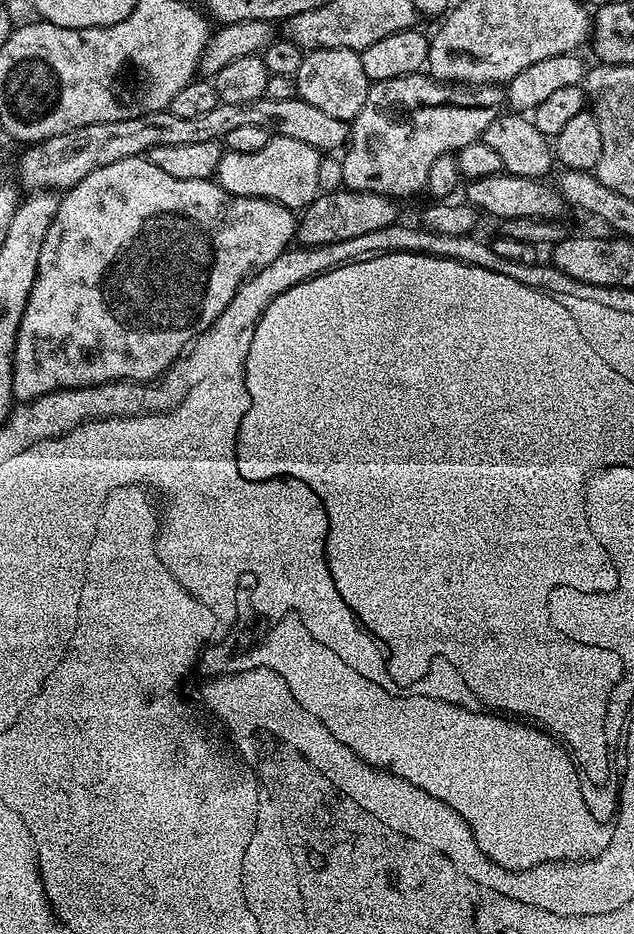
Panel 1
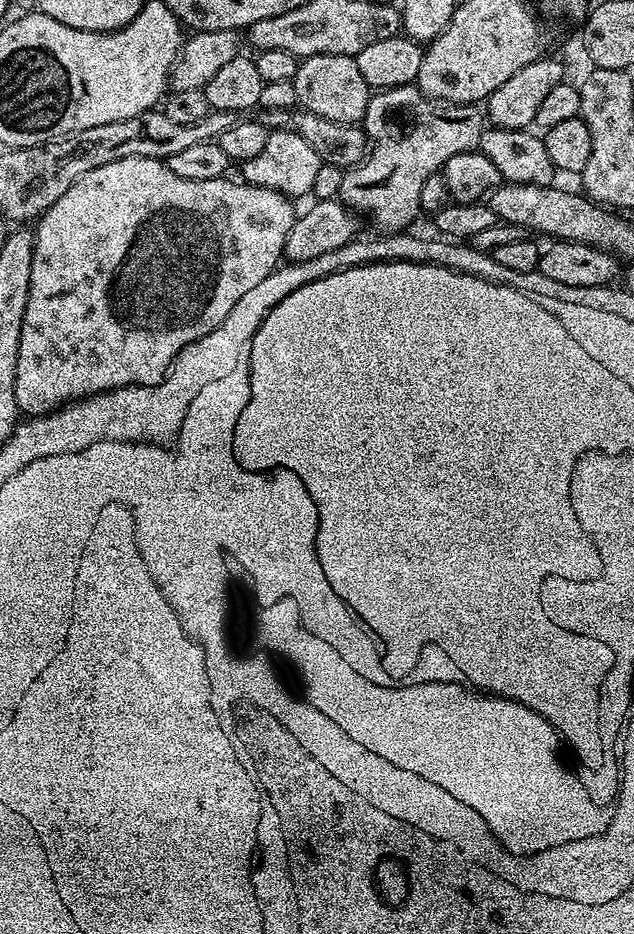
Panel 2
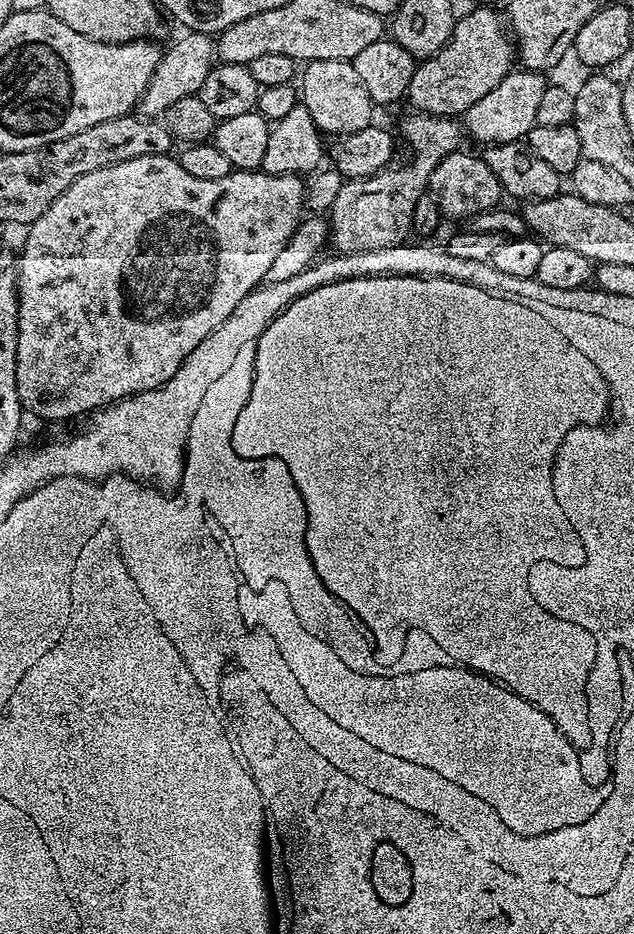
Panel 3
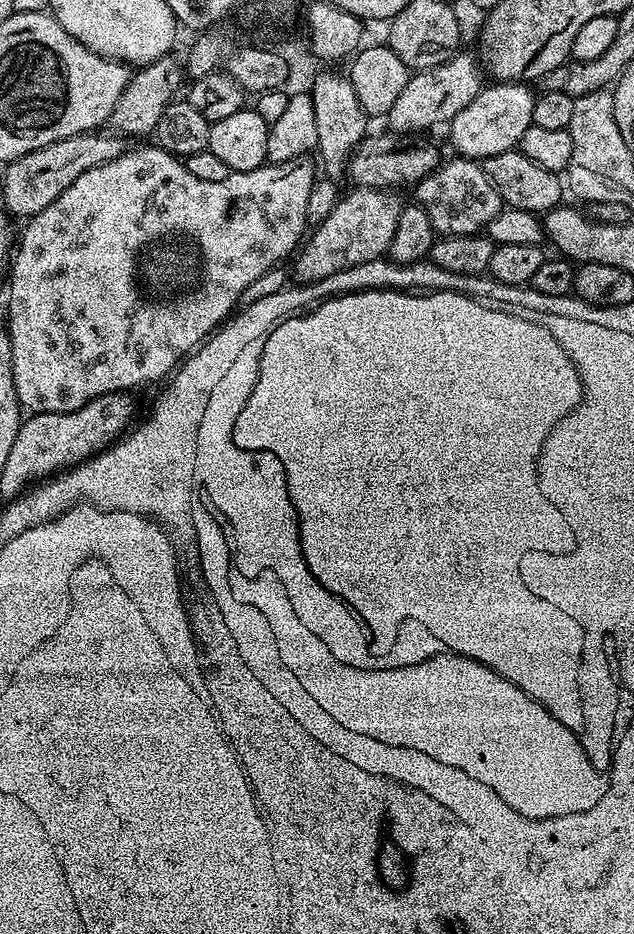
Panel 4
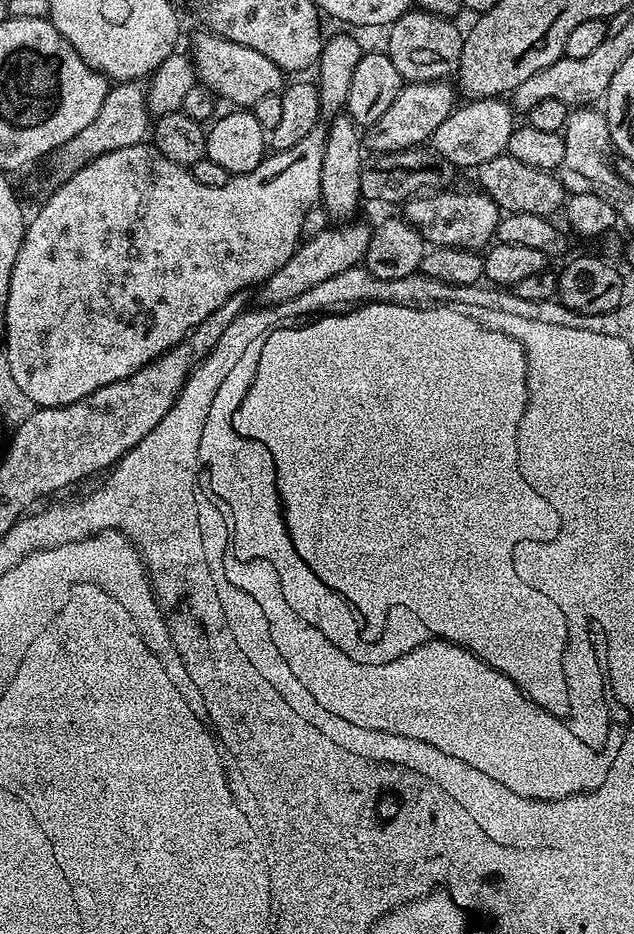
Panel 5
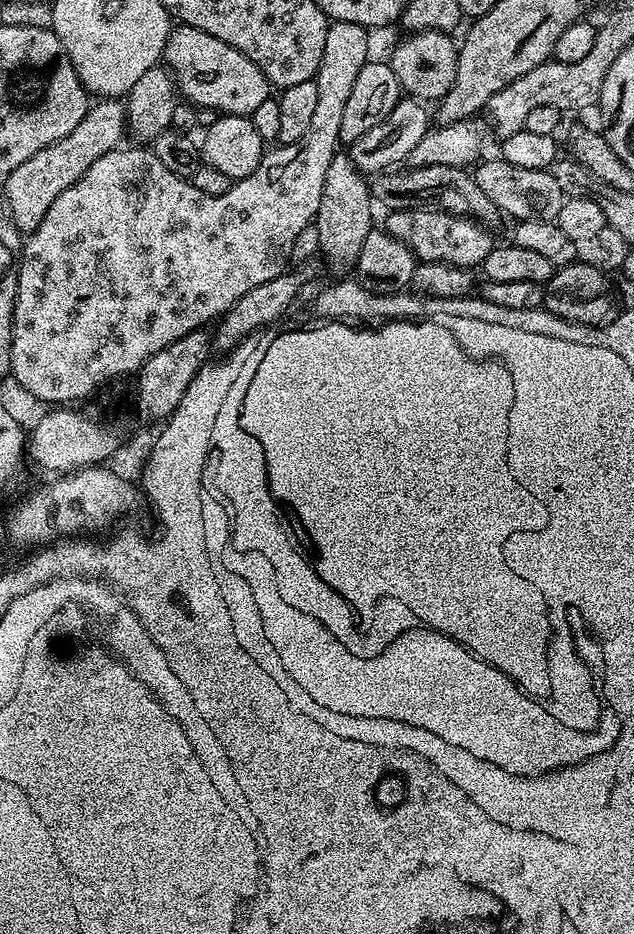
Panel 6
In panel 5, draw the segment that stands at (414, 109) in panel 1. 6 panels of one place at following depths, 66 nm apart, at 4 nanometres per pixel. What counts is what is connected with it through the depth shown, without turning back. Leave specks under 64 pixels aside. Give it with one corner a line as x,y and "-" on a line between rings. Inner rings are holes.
348,222
343,226
329,226
322,234
304,240
295,254
270,279
265,280
258,288
258,300
261,305
281,304
290,298
298,298
298,294
306,294
318,282
326,282
326,278
334,278
334,274
342,274
342,270
357,267
363,261
366,250
370,246
373,229
364,224

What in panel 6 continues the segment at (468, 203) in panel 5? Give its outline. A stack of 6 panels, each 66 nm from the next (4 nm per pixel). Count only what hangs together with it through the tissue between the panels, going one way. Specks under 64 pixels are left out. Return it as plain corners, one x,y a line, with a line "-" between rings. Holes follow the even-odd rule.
431,206
398,208
389,211
387,215
382,224
383,231
404,243
420,262
451,264
472,270
475,264
476,267
483,265
486,254
490,254
494,246
494,239
488,233
491,231
466,216
455,216

